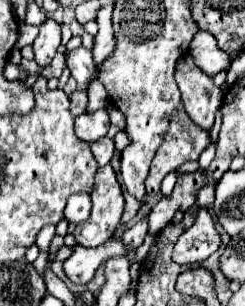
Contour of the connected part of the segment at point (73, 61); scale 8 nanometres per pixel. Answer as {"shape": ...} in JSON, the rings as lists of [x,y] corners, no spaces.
{"shape":[[[79,46],[67,54],[67,68],[81,88],[89,86],[91,80],[95,80],[95,76],[97,76],[91,50],[87,50],[83,46]]]}

